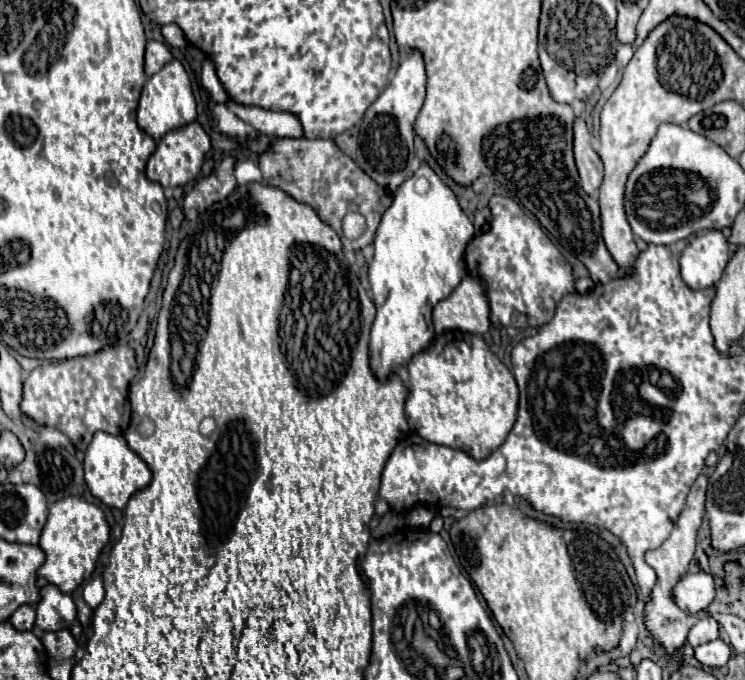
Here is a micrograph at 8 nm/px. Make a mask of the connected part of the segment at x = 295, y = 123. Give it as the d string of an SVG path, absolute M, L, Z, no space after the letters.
M229 100L227 108L233 114L237 114L243 122L257 128L261 134L277 136L277 138L301 138L303 136L301 124L293 114L263 110L257 106L241 106L241 104L235 104L233 100Z

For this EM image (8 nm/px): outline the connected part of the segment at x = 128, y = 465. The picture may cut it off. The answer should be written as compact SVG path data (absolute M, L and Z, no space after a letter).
M97 432L91 440L91 444L85 450L85 482L87 488L95 498L99 498L103 504L113 506L113 508L125 508L129 498L137 492L149 486L151 482L151 470L145 464L145 460L133 452L127 444L127 440L121 434L107 434L107 432Z

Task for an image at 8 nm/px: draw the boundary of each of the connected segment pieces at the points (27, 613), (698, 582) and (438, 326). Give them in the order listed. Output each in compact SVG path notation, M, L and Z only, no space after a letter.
M33 604L19 606L11 616L11 624L17 630L31 630L33 624L35 624L35 606Z
M705 572L685 574L673 586L671 596L683 612L693 612L693 614L701 612L713 602L713 596L715 596L713 576L705 574Z
M465 276L449 298L433 308L435 334L443 330L463 330L471 334L485 334L491 326L489 304L481 280Z

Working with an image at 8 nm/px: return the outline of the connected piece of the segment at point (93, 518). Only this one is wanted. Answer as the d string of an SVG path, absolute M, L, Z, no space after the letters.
M77 496L57 500L49 506L49 516L41 532L39 548L45 552L45 564L37 570L37 574L55 584L61 592L71 594L81 582L85 582L93 574L99 552L103 550L107 540L109 524L99 506Z

